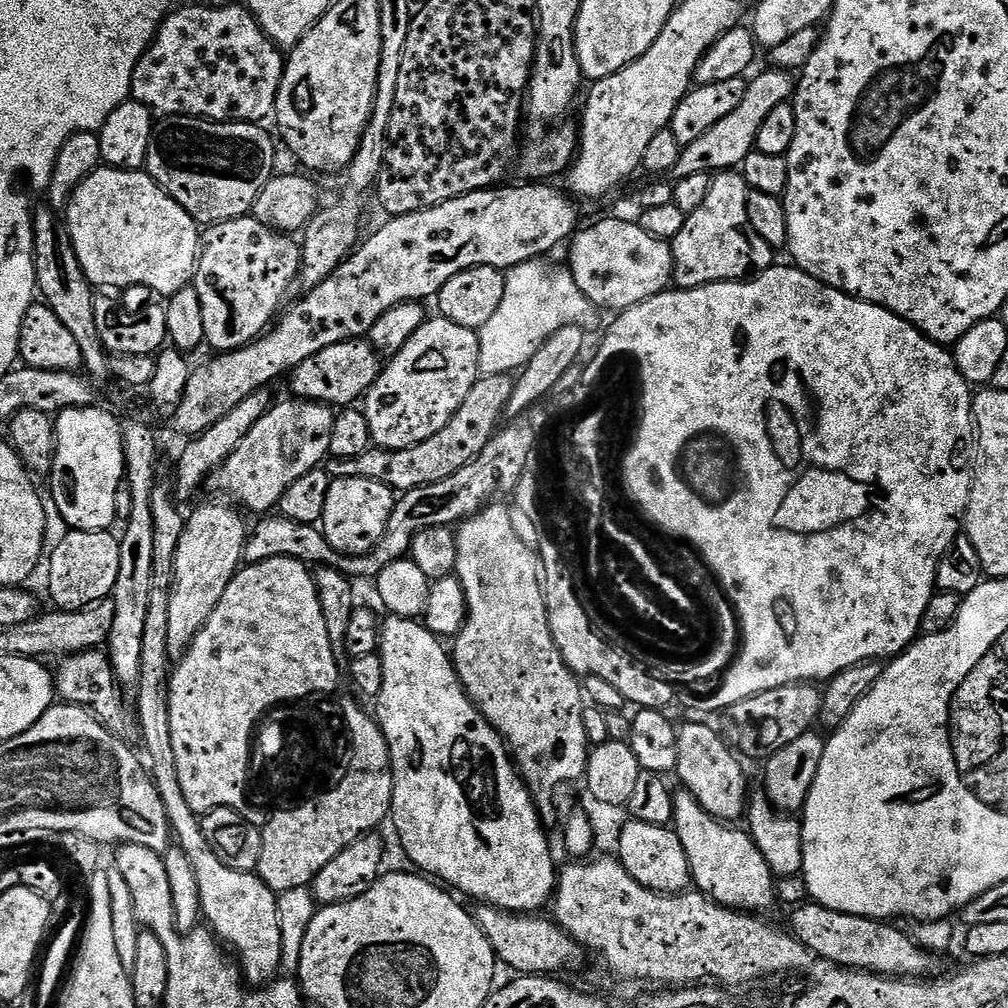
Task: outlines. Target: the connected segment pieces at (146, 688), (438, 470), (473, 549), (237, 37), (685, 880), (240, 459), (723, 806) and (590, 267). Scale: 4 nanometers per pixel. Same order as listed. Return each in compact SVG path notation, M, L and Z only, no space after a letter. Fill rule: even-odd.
M157 479L156 489L152 491L152 513L154 514L154 574L150 586L150 607L146 609L146 626L142 630L142 674L140 685L134 705L134 716L138 721L138 736L144 739L144 748L152 759L150 775L158 794L162 798L162 806L166 810L168 823L172 825L172 835L175 843L190 858L190 866L194 866L194 878L198 878L198 890L200 891L200 907L203 919L208 920L207 927L231 951L236 951L235 959L242 969L242 976L249 985L264 986L277 979L281 971L280 959L282 958L282 930L278 918L277 893L271 892L260 880L256 872L239 872L230 867L206 842L206 834L202 830L198 813L190 810L190 802L186 802L186 794L182 790L182 782L178 782L178 762L174 759L174 742L170 742L170 706L168 705L168 682L170 679L170 657L166 646L166 633L170 615L170 590L172 589L172 575L174 574L174 562L176 561L176 547L180 541L180 535L186 523L185 513L176 512L178 501L173 489L164 481Z
M509 374L481 376L474 382L474 390L466 394L466 402L458 406L454 418L450 418L450 422L446 422L446 426L442 426L442 430L438 430L434 438L426 438L426 442L402 450L370 446L354 458L333 463L333 468L330 468L331 475L336 478L370 478L374 482L382 482L387 488L400 494L430 483L442 482L478 458L482 450L486 449L501 427L500 419L505 419L508 403L515 389L516 380Z
M492 502L483 507L475 516L467 517L455 529L456 534L456 571L454 573L463 584L466 590L466 602L468 603L468 617L464 623L464 628L454 637L456 649L451 649L450 655L452 663L456 666L456 673L460 676L460 684L464 691L468 693L472 703L488 720L495 726L497 732L504 738L504 743L508 745L511 755L514 757L514 763L518 769L519 775L524 777L525 784L528 785L528 791L532 793L536 807L540 810L541 817L548 818L552 812L552 795L559 790L563 784L572 784L583 781L584 772L588 768L588 754L590 745L586 738L586 726L584 725L584 709L586 707L586 696L582 691L581 681L575 672L568 668L568 664L564 660L564 656L560 652L559 646L556 644L555 638L552 636L552 627L547 618L547 606L544 601L544 586L542 583L542 575L540 563L536 558L539 551L535 547L532 548L516 533L516 524L512 521L512 516L503 508L499 502Z
M188 2L183 8L173 8L160 23L152 45L144 51L134 70L131 99L152 109L160 118L202 116L221 122L264 122L275 113L285 63L281 49L264 33L252 11L243 3Z
M629 819L629 824L620 832L620 865L642 886L652 892L679 894L689 891L692 884L690 862L678 834L668 826L650 826L650 822L638 822Z
M292 398L289 401L273 405L269 412L255 424L254 429L246 434L240 449L235 451L226 463L220 468L216 468L208 476L206 481L208 490L228 492L246 510L248 508L264 514L268 512L266 510L275 509L279 505L286 490L298 478L302 478L302 475L308 473L310 469L319 467L324 462L322 460L327 459L330 436L333 434L333 422L335 420L333 409L329 405L320 404L316 401L304 401L299 398Z
M688 724L685 728L679 729L678 738L678 766L676 767L676 776L690 792L695 795L696 800L701 806L717 820L725 822L736 822L746 810L746 798L742 796L742 790L746 782L746 776L739 760L728 749L728 744L711 728L708 724Z
M635 219L600 220L589 228L583 228L570 240L570 273L578 288L597 309L609 308L612 314L625 312L646 298L654 298L673 283L671 243L647 233Z

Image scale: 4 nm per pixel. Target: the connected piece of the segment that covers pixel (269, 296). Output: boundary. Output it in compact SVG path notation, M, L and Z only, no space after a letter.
M252 214L213 224L203 233L194 287L202 306L207 347L217 348L220 354L235 352L252 343L273 323L288 287L297 283L302 267L301 245L291 238L283 231L268 228Z

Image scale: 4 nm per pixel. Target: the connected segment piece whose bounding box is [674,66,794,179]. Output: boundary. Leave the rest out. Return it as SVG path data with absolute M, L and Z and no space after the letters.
M772 66L769 72L760 72L748 80L748 89L742 103L722 118L722 122L712 126L702 138L683 145L680 157L674 169L679 178L689 178L694 174L715 174L736 170L747 161L749 154L755 149L758 130L774 109L789 103L794 96L794 76L791 71L779 66Z

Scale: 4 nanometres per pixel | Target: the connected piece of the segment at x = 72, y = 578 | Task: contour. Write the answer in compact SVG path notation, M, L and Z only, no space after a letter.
M70 530L58 548L48 557L50 562L51 602L61 612L73 612L87 604L97 604L99 600L109 599L118 578L118 554L120 541L111 531L78 532Z

